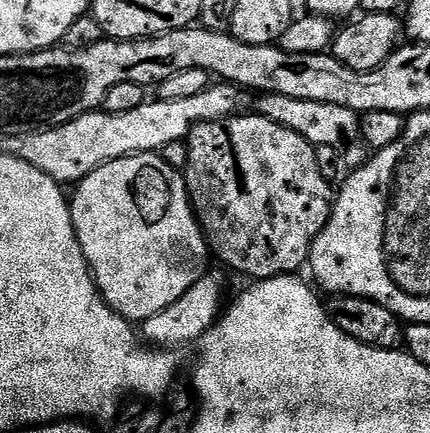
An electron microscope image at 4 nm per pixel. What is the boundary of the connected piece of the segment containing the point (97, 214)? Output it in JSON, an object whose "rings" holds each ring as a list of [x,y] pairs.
{"rings":[[[142,152],[139,156],[106,162],[75,185],[73,192],[76,193],[70,196],[72,221],[82,254],[102,298],[119,316],[133,322],[154,318],[154,314],[162,314],[166,306],[178,302],[204,276],[209,267],[210,249],[192,211],[188,186],[183,175],[171,168],[160,154]]]}

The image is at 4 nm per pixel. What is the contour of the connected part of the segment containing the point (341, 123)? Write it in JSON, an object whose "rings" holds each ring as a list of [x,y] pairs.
{"rings":[[[264,94],[257,100],[260,101],[255,111],[270,122],[294,130],[316,148],[331,146],[338,150],[345,169],[355,170],[370,159],[370,149],[362,134],[360,116],[354,110],[346,106],[334,106],[334,102],[306,102],[306,98],[286,98],[282,94]]]}

